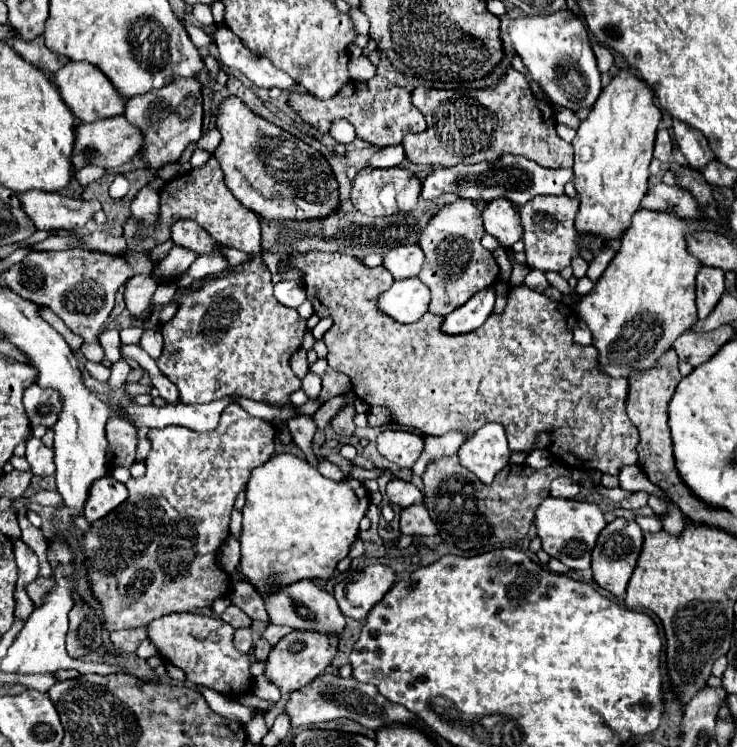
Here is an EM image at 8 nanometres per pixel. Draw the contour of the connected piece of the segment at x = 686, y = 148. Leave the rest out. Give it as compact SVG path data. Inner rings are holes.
M672 120L672 132L680 152L694 170L704 168L710 160L714 160L714 154L708 148L708 140L704 138L704 134L700 134L700 130L694 130L686 122Z

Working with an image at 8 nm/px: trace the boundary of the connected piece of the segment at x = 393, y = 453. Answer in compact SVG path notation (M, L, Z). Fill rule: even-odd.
M384 430L376 442L378 452L402 468L412 468L424 450L422 436L406 430Z

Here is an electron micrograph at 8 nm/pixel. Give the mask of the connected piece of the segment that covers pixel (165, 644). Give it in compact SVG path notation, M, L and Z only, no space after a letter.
M192 612L168 614L150 622L148 638L154 642L162 660L180 668L186 674L186 680L192 684L204 684L220 694L230 696L242 694L246 688L252 686L248 654L240 654L234 650L234 630L220 618Z

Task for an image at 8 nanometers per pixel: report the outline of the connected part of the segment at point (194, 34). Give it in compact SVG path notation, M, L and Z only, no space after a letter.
M188 24L186 26L186 32L190 34L190 40L198 46L198 48L208 48L212 44L212 36L206 34L202 28L194 26L194 24Z

